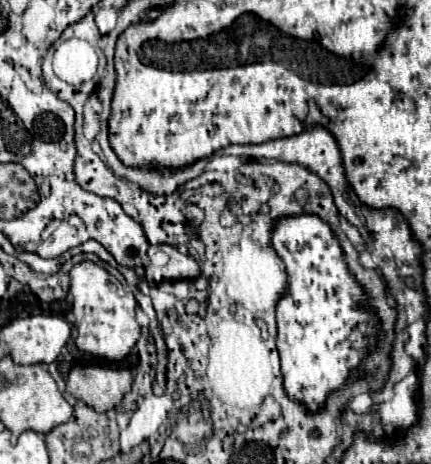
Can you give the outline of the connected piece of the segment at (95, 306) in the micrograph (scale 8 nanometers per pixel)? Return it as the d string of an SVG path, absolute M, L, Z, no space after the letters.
M91 261L77 263L71 269L71 293L73 293L73 315L77 327L75 345L95 357L119 361L123 359L141 335L141 327L135 321L137 301L131 291L111 289L113 277Z

